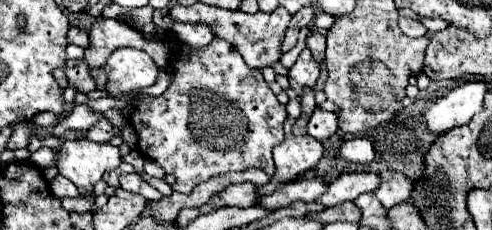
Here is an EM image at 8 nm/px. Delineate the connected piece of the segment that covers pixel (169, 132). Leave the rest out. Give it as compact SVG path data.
M165 38L175 54L173 82L157 98L143 98L133 110L131 124L139 136L139 150L159 162L165 174L175 176L175 192L189 194L197 184L227 172L261 168L275 174L271 150L283 142L285 106L277 100L259 70L251 70L241 54L225 40L213 42L199 52L187 50L181 42Z

